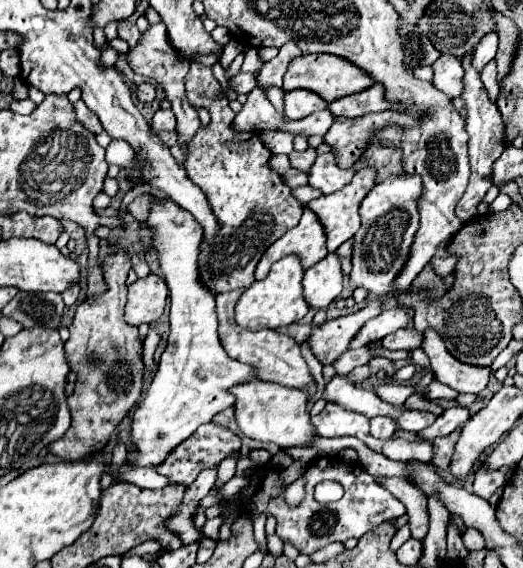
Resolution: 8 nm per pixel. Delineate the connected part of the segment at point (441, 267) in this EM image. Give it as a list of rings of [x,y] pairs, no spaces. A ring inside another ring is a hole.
[[[441,246],[430,263],[439,276],[446,277],[453,272],[457,259],[455,256],[451,256],[449,252],[445,252],[445,246]]]

